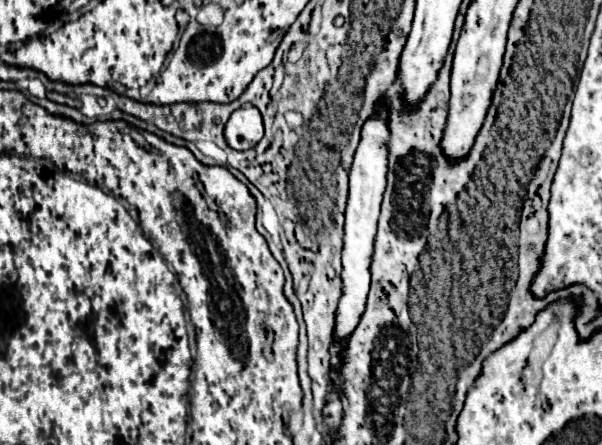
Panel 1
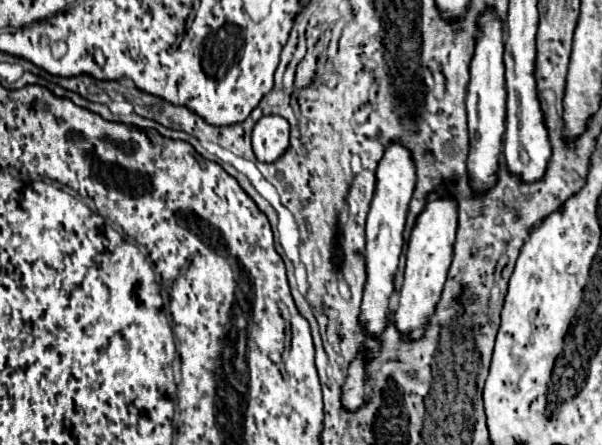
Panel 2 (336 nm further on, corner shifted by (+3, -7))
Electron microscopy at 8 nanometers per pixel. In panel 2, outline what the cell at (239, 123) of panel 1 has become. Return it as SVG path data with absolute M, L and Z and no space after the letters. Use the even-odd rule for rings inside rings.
M279 115L261 117L253 129L253 151L257 161L275 163L289 147L289 121Z

